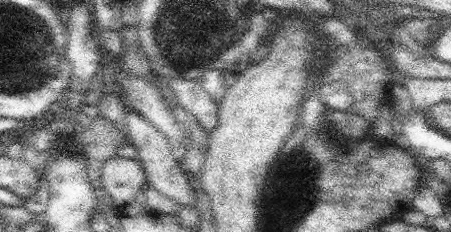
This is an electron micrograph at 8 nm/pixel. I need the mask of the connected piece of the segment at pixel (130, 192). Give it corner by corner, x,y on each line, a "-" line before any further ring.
119,155
109,157
101,171
100,195
110,196
112,204
119,208
129,204
149,185
143,168
139,158
125,158

